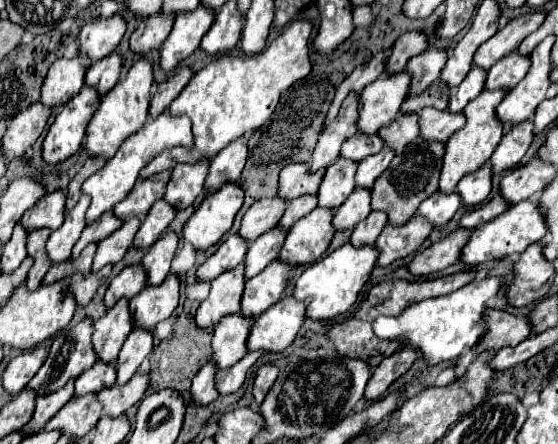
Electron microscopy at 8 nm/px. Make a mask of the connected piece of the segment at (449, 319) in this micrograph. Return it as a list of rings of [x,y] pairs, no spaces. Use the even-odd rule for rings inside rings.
[[[487,277],[483,281],[471,281],[449,295],[419,301],[399,317],[379,317],[373,323],[373,331],[383,339],[403,339],[409,347],[419,349],[429,365],[457,359],[463,351],[475,347],[487,331],[487,301],[503,289],[503,281],[503,277]]]

